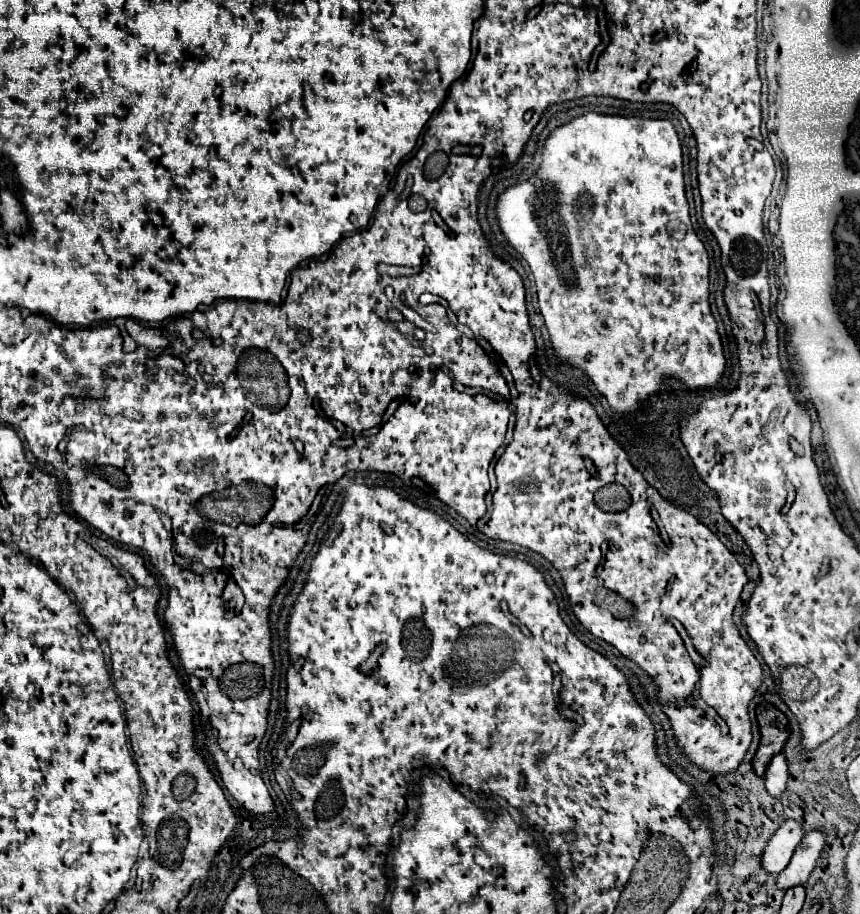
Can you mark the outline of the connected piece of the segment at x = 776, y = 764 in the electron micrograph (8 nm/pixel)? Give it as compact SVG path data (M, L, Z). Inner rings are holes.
M776 754L770 760L768 770L766 770L766 776L764 776L764 784L766 784L768 794L772 794L772 796L778 798L786 790L786 780L788 780L788 764L786 764L786 758L784 758L784 754Z

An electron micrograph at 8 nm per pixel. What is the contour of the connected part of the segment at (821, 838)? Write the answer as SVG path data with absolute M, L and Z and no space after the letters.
M820 830L806 832L802 842L798 844L790 864L776 876L776 886L784 892L794 886L804 886L808 882L810 872L816 866L816 860L824 848L824 842L826 842L824 832L820 832Z

